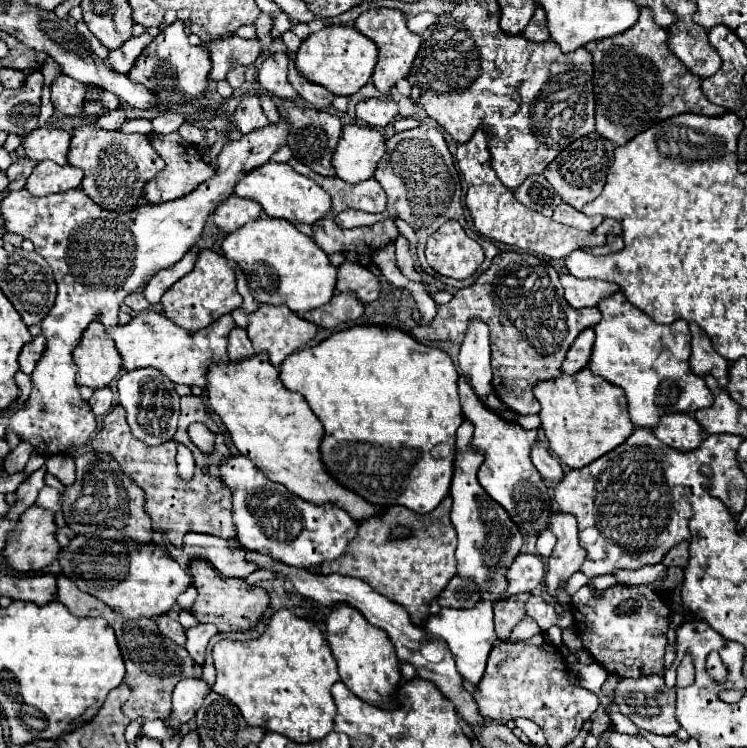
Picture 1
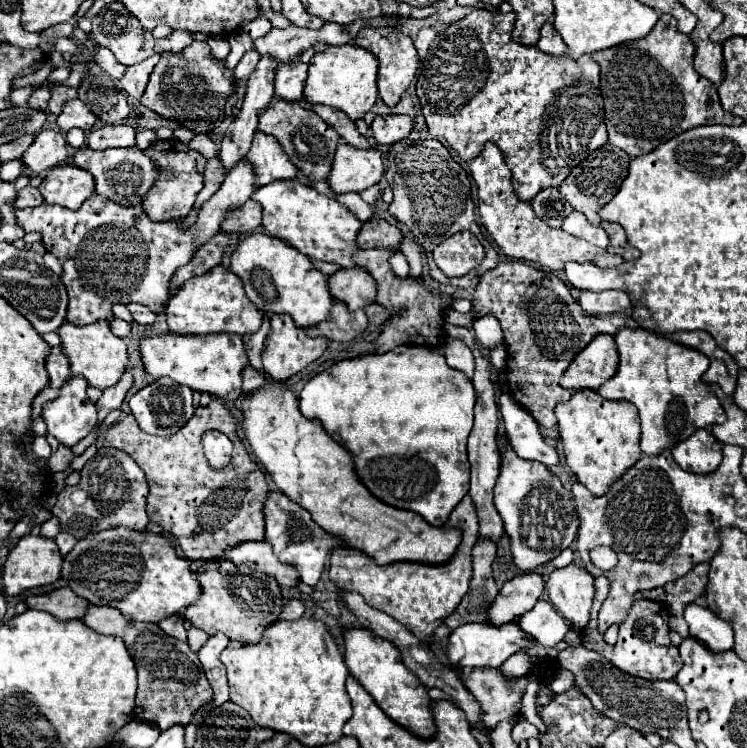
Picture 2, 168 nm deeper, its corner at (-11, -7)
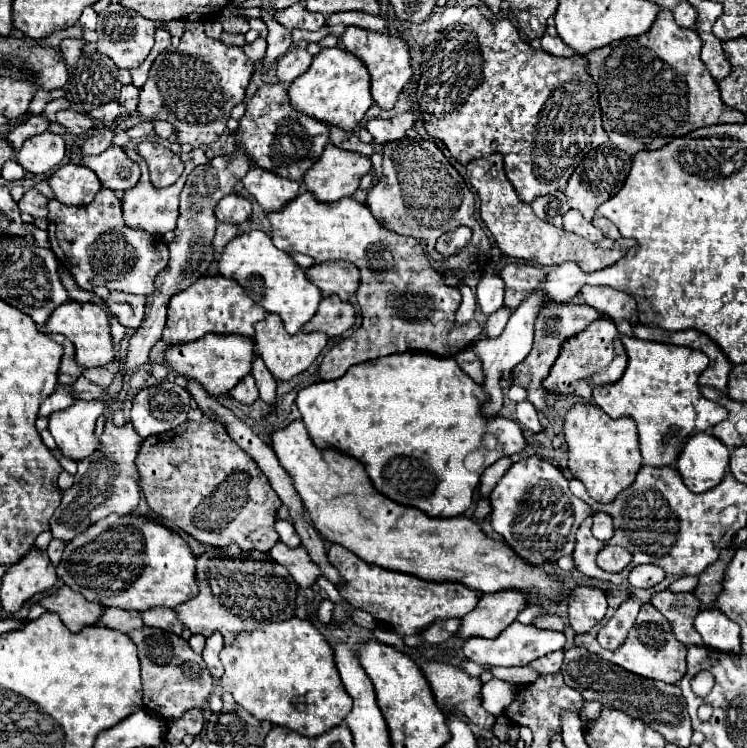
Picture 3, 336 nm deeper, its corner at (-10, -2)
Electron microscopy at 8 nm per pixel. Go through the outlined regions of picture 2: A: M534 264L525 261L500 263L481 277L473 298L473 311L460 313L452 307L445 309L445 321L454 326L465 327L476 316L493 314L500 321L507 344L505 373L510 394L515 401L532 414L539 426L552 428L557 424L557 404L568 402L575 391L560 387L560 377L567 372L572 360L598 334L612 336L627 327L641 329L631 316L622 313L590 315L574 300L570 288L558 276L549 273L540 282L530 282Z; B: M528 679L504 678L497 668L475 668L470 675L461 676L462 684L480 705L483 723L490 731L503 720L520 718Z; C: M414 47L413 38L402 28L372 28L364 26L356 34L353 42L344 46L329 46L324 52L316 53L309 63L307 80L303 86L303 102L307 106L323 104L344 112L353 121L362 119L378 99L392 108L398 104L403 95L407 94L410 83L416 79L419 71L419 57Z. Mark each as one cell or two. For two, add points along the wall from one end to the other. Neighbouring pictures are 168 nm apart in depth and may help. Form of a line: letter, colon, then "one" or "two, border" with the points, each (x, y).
A: one
B: one
C: two, border (351, 42), (365, 49), (375, 58), (377, 63), (376, 86), (379, 98)

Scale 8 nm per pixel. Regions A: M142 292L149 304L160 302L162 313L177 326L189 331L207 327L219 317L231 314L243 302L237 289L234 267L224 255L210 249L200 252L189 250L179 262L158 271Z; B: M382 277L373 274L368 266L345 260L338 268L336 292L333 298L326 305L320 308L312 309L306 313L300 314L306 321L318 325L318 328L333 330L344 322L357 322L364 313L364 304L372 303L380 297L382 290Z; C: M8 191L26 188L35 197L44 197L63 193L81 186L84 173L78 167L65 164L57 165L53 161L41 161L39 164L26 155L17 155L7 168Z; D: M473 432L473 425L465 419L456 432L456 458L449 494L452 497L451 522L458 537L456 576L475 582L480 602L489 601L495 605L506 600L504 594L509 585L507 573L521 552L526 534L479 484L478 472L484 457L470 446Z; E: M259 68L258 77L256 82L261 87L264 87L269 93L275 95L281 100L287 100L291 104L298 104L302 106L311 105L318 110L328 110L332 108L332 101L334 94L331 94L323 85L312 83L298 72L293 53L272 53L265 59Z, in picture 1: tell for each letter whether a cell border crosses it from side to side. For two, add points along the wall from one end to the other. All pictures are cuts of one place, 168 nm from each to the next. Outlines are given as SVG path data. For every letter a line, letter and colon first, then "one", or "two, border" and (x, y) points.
A: two, border (198, 252), (192, 269), (181, 276), (162, 295), (160, 302)
B: two, border (336, 291), (353, 291), (363, 304)
C: two, border (38, 164), (26, 179), (25, 187)
D: one
E: two, border (286, 53), (287, 80), (294, 90), (309, 104)

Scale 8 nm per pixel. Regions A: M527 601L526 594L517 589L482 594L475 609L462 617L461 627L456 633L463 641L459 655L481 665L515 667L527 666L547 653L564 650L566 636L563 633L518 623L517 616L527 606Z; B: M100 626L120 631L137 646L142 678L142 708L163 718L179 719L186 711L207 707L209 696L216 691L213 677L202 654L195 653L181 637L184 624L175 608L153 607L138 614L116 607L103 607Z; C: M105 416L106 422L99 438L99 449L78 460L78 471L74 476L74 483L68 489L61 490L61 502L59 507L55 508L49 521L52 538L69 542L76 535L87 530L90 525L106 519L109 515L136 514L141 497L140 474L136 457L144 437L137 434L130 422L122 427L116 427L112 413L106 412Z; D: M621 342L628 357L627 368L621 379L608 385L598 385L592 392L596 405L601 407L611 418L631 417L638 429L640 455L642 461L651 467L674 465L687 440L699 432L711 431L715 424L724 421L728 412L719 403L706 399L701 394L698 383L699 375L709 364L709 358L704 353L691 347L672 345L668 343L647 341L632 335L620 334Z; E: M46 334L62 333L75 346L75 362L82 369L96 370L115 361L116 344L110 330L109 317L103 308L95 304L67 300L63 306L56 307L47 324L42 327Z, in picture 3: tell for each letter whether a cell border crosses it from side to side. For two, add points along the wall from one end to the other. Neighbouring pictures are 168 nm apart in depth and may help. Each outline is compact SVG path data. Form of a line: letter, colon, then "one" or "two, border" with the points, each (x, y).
A: two, border (516, 620), (512, 621), (494, 637), (472, 635), (462, 639)
B: two, border (140, 614), (140, 618), (148, 626), (162, 628), (180, 636)
C: one
D: one
E: one

